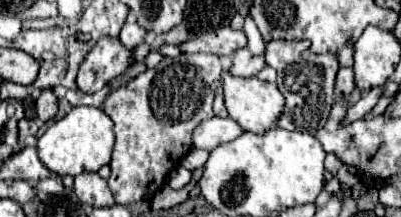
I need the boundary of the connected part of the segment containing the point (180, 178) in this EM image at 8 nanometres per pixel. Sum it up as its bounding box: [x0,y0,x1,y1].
[167,166,191,190]

